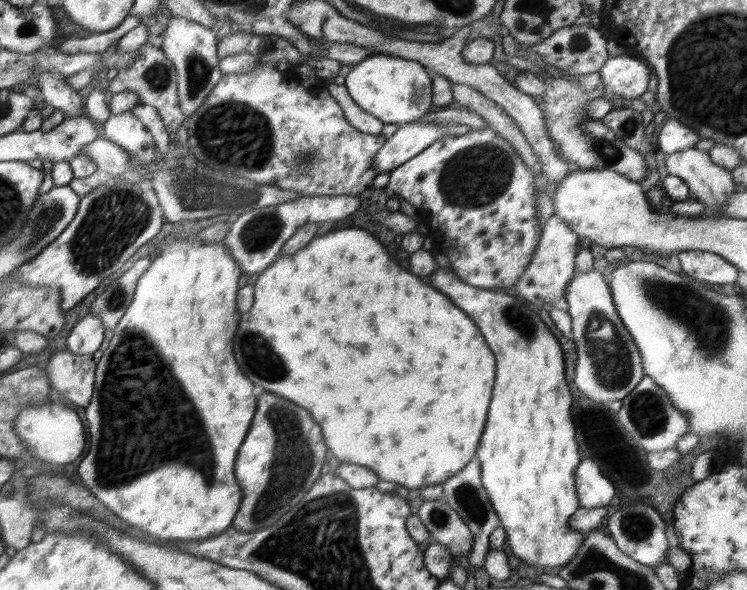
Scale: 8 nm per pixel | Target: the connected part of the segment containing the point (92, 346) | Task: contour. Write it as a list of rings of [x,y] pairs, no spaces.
[[[88,313],[68,334],[66,338],[66,350],[72,354],[94,355],[104,342],[104,331],[102,319],[99,316]]]

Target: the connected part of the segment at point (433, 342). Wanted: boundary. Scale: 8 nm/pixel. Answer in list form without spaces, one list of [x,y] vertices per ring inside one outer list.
[[[362,228],[336,230],[326,236],[314,238],[304,250],[294,256],[278,256],[266,267],[266,272],[261,272],[258,276],[254,284],[254,306],[250,312],[241,313],[240,326],[235,332],[233,344],[234,358],[246,378],[262,390],[280,394],[302,408],[310,408],[312,418],[322,428],[324,442],[330,452],[342,462],[368,467],[378,475],[379,480],[396,482],[415,493],[421,487],[441,484],[446,478],[460,472],[478,450],[496,376],[494,354],[486,346],[476,324],[462,310],[458,310],[444,294],[436,292],[432,286],[422,284],[418,276],[402,270],[384,250],[384,246]]]

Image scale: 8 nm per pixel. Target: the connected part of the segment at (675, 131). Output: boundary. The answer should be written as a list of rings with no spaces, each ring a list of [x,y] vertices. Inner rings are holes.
[[[666,120],[664,126],[658,135],[658,149],[664,154],[680,152],[694,146],[701,136],[691,128],[688,128],[678,120]]]

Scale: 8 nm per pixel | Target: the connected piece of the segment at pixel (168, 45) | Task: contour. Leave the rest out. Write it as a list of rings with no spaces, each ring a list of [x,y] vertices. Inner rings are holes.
[[[169,15],[164,22],[166,28],[162,31],[164,40],[162,39],[161,49],[174,65],[179,103],[185,117],[188,118],[201,107],[210,91],[224,75],[219,67],[220,56],[217,52],[220,34],[181,16]]]

